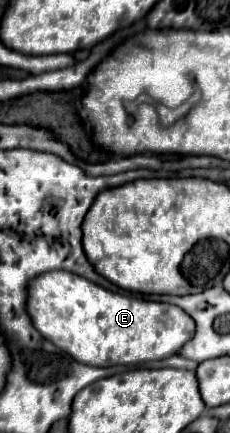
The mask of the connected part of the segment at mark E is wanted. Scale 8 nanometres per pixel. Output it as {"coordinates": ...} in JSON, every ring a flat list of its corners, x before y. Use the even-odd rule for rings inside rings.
{"coordinates":[[64,269,46,271,30,281,26,311,32,319,32,325,42,333,44,339,54,343,58,349,66,351,80,363,94,367,140,365,148,361,160,361,176,355,182,343,186,343,186,339,192,339,194,335,194,321,180,307,118,295]]}

